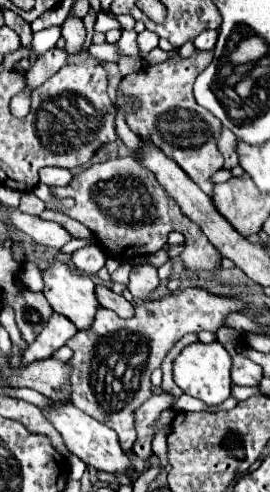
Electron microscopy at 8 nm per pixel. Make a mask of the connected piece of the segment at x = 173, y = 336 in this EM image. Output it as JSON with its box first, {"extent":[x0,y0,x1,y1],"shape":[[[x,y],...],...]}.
{"extent":[67,288,249,452],"shape":[[[185,288],[181,294],[177,296],[165,296],[161,300],[151,300],[151,302],[143,302],[139,306],[135,306],[135,314],[127,320],[119,318],[115,312],[107,310],[107,308],[99,308],[99,314],[95,316],[95,322],[91,326],[91,330],[85,332],[77,332],[67,346],[75,352],[73,358],[69,360],[73,366],[71,372],[71,400],[73,404],[83,410],[85,414],[89,414],[91,418],[99,420],[101,424],[113,428],[119,436],[119,444],[125,452],[131,450],[133,442],[135,442],[135,410],[147,400],[151,398],[151,372],[155,368],[161,366],[167,350],[173,348],[173,344],[183,338],[185,334],[197,334],[201,330],[209,330],[209,332],[217,332],[221,326],[227,326],[227,316],[233,312],[243,312],[249,308],[249,302],[241,300],[241,298],[229,298],[229,296],[217,296],[213,292],[201,290],[201,288]]]}

